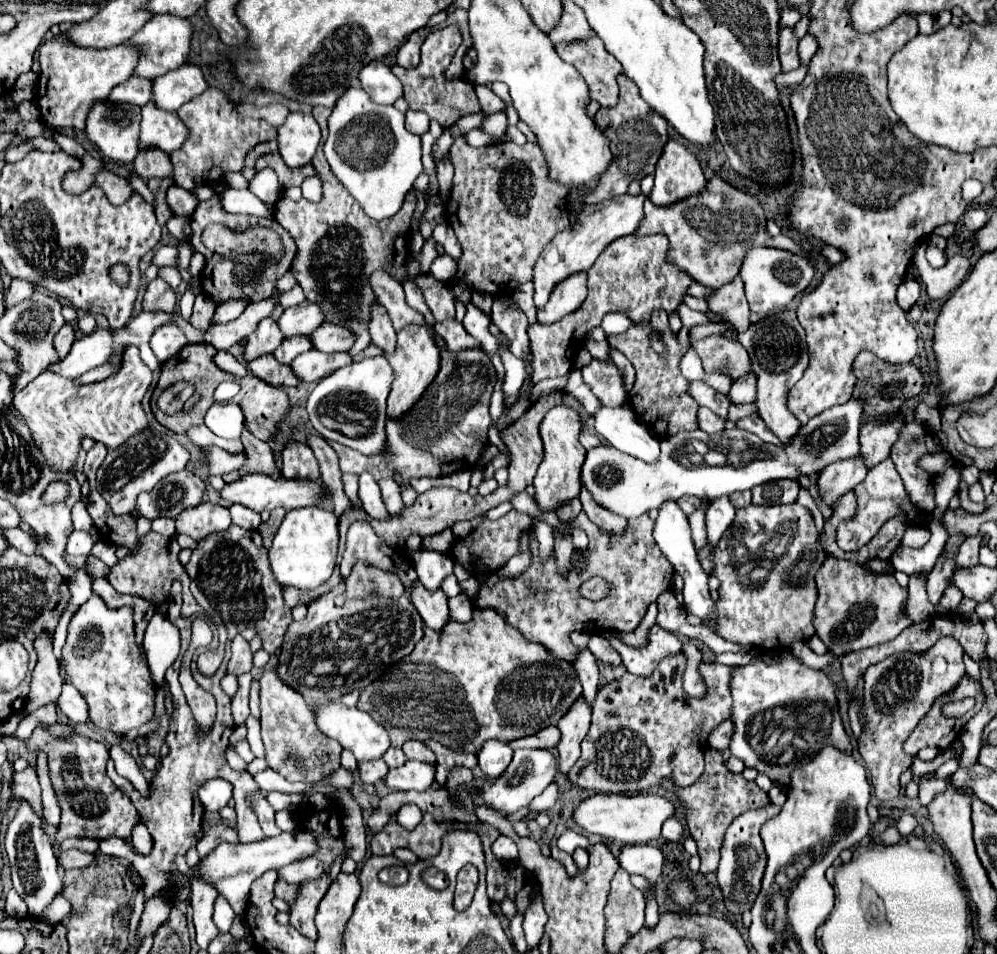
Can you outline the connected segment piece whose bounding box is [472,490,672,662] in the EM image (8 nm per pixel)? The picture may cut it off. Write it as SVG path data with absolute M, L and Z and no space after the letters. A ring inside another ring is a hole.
M526 490L518 496L514 496L512 506L532 518L536 517L536 519L550 524L552 528L563 528L570 533L574 528L582 528L590 534L588 566L584 570L580 570L578 574L574 574L574 570L570 570L568 578L562 578L556 572L556 566L552 560L543 562L540 559L537 541L530 544L532 566L522 576L518 576L514 580L504 580L500 584L496 584L494 588L484 586L486 576L478 576L482 580L482 588L480 588L478 596L472 598L472 602L476 606L494 608L498 614L504 616L504 620L510 626L518 628L522 636L526 636L530 642L542 644L556 658L568 660L568 662L574 658L576 646L568 638L574 630L586 630L586 632L634 630L640 624L640 620L644 618L648 606L662 592L670 590L672 568L670 568L668 560L662 556L662 552L658 552L658 546L654 544L654 538L652 538L656 510L650 510L638 518L629 519L630 528L626 530L626 536L606 536L606 532L598 532L598 528L594 528L594 524L588 520L588 516L584 512L580 512L571 522L562 523L555 512L541 511ZM592 576L602 576L612 584L610 598L592 602L592 600L584 600L578 596L578 586Z

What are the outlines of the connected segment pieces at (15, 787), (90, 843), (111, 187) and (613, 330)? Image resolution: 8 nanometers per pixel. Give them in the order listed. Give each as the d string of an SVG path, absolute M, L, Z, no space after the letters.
M28 766L22 772L14 774L14 782L12 782L12 794L16 798L24 798L24 796L34 796L40 798L40 784L38 784L38 776L36 770L32 766Z
M64 840L60 844L62 850L68 848L80 848L80 850L88 850L88 852L98 852L98 840Z
M100 170L94 176L94 186L104 190L104 194L110 200L110 204L124 204L132 194L132 188L128 186L128 180L116 176L110 170Z
M624 312L606 314L602 320L602 328L606 334L622 334L632 326L632 320Z

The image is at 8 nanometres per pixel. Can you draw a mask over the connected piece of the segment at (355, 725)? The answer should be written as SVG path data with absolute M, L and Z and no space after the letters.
M328 702L328 704L322 704L322 706L314 706L314 712L316 712L316 724L318 728L338 740L344 748L352 750L352 754L356 756L358 762L364 762L364 760L378 760L382 758L382 754L390 748L390 740L386 738L386 730L376 724L372 720L372 716L364 710L358 710L358 708L348 708L340 702Z

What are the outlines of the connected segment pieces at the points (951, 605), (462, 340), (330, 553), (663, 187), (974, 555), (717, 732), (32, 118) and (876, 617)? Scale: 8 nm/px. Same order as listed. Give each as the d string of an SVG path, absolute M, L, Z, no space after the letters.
M950 584L950 588L946 588L940 604L942 604L944 608L948 608L948 610L954 610L954 608L960 604L960 600L962 600L962 592L960 592L954 584Z
M450 318L450 320L446 320L446 322L434 324L434 330L444 338L446 348L450 348L450 350L454 350L454 352L456 352L456 350L462 350L462 348L472 348L472 346L480 348L480 344L464 330L462 322L458 322L458 320L454 320L454 318Z
M296 508L282 520L274 544L268 552L272 572L280 586L294 586L302 590L314 590L324 584L336 566L338 554L338 516L324 508Z
M670 140L656 164L654 188L650 200L656 206L670 206L690 196L700 196L706 178L694 154L676 140Z
M968 536L964 544L960 546L956 554L956 570L960 568L972 568L978 564L978 546L980 546L980 536Z
M726 720L711 732L708 737L708 744L722 752L722 750L726 750L730 746L732 732L734 732L734 724L731 720Z
M24 100L20 106L18 106L18 114L24 122L36 122L40 120L40 110L38 110L38 104L34 100Z
M828 556L818 570L816 584L820 592L814 612L816 636L820 636L834 654L882 644L912 624L912 620L906 616L908 592L896 582L892 574L868 576L860 564Z

